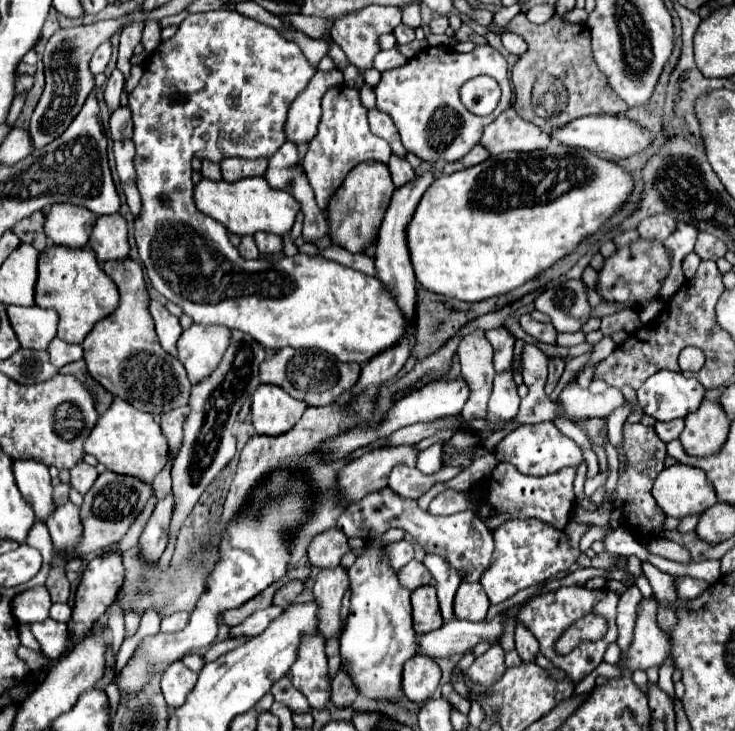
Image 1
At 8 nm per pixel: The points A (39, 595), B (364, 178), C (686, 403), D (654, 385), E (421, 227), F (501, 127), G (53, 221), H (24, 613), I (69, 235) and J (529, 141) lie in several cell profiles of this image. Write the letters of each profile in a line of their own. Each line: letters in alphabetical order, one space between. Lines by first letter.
A H
B
C D
E
F J
G I

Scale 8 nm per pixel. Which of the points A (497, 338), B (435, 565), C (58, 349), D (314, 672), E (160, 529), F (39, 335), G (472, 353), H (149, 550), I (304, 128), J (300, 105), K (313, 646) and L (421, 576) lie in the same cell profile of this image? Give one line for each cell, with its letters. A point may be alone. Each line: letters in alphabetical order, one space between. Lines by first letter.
A
B
C
D K
E H
F
G
I J
L

